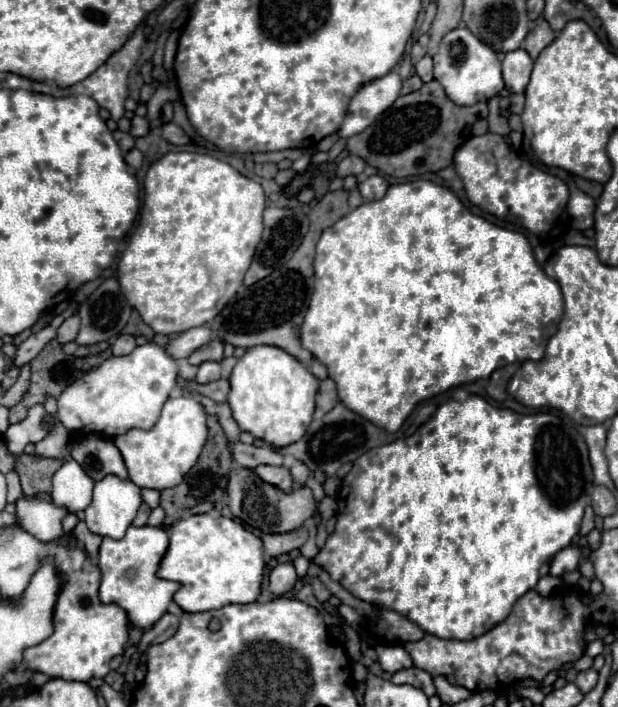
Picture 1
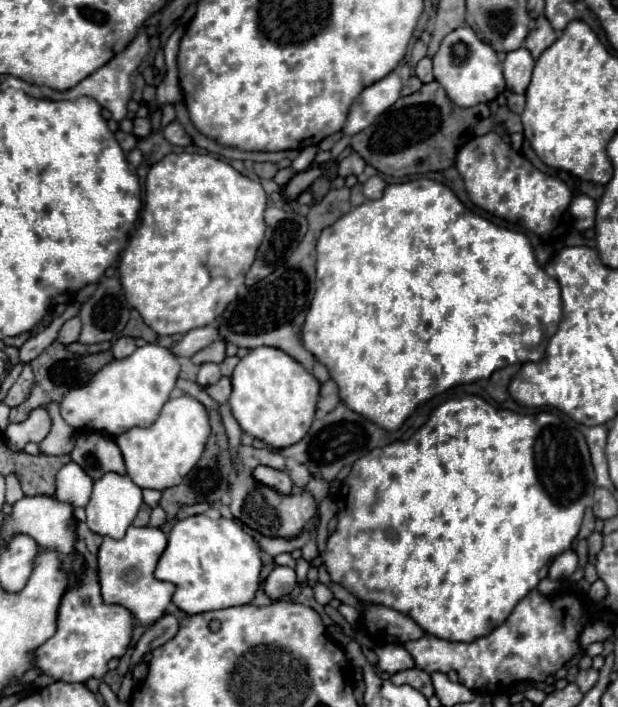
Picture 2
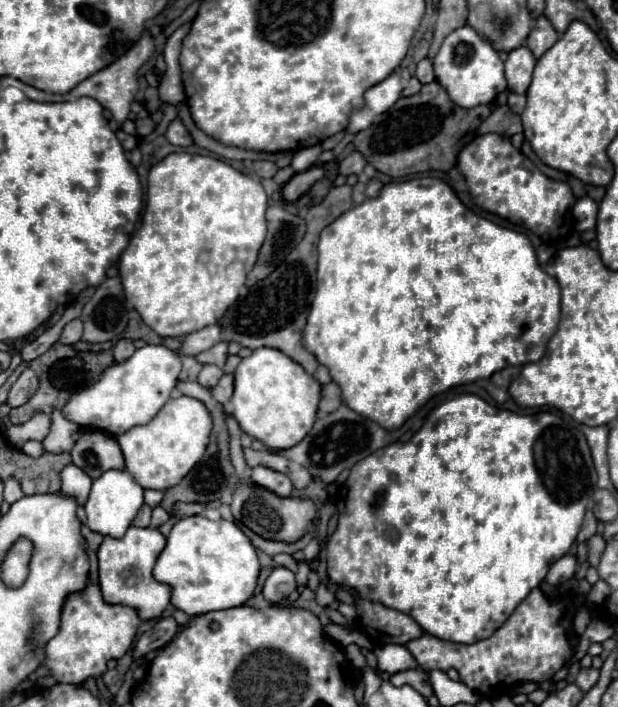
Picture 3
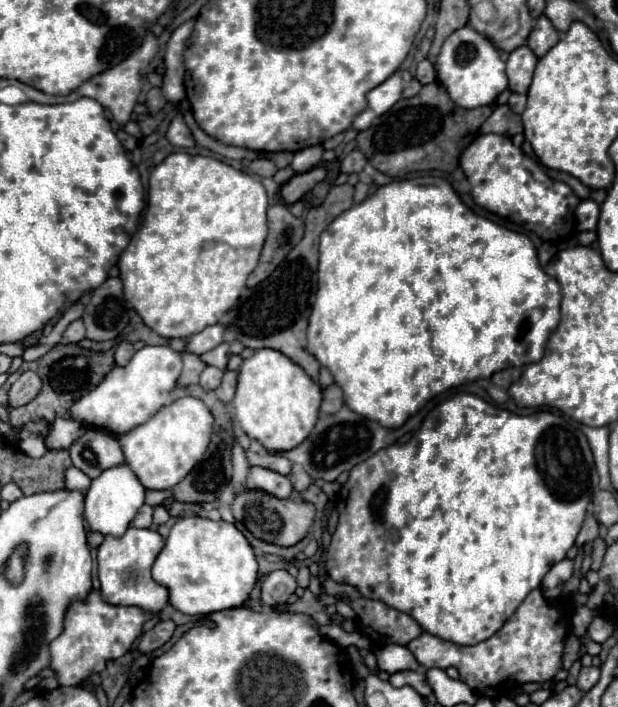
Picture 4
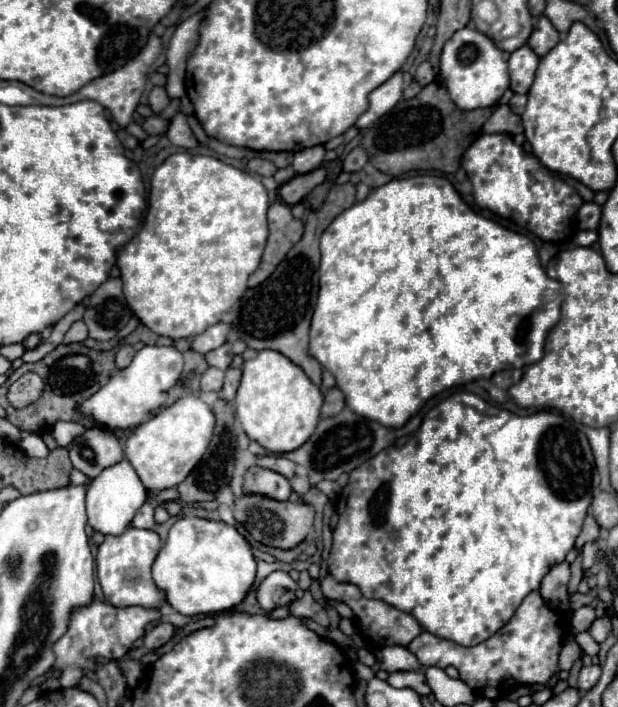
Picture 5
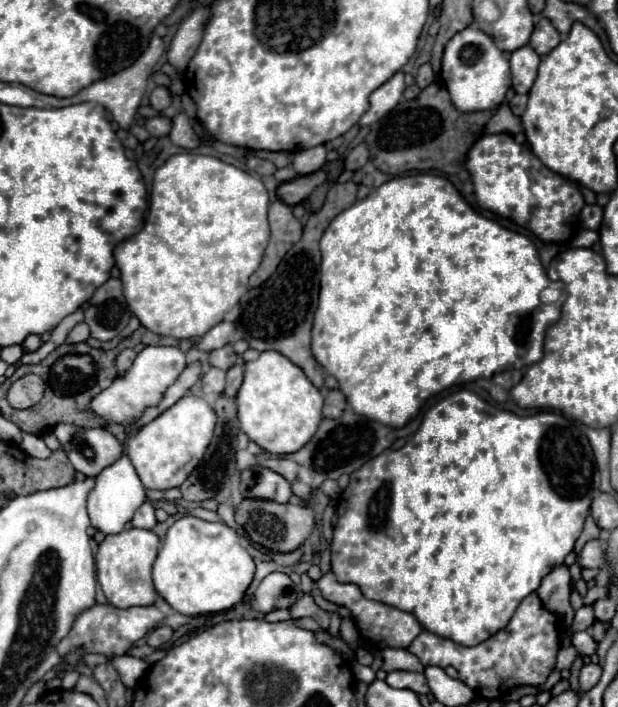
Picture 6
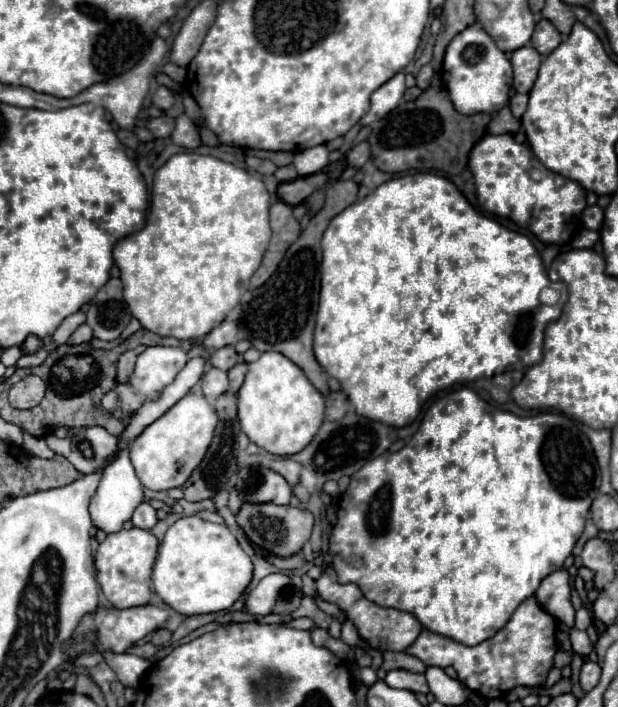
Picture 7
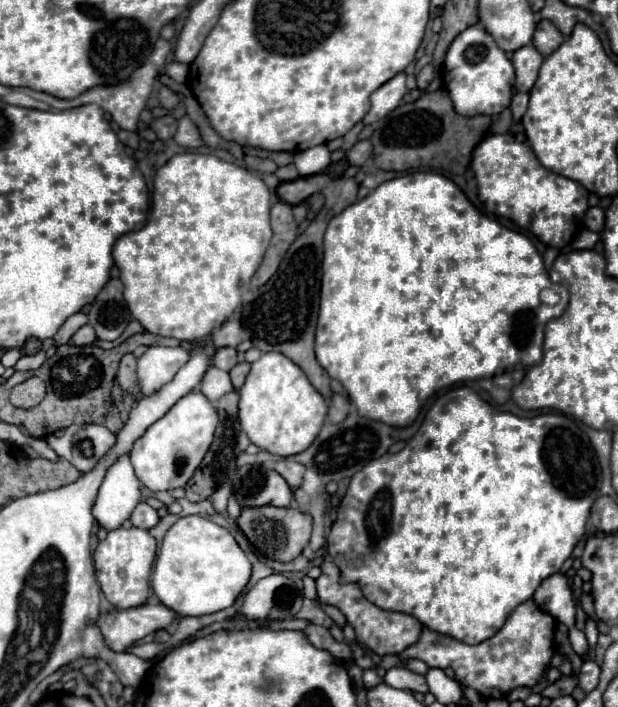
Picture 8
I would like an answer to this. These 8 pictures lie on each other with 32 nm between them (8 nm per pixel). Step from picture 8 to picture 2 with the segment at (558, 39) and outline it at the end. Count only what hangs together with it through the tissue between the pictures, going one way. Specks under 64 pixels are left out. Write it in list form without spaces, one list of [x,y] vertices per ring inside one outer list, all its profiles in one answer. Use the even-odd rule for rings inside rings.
[[[540,16],[540,18],[536,20],[534,30],[526,36],[524,48],[526,48],[534,58],[538,58],[554,40],[556,40],[556,32],[552,30],[550,22],[548,22],[544,16]]]

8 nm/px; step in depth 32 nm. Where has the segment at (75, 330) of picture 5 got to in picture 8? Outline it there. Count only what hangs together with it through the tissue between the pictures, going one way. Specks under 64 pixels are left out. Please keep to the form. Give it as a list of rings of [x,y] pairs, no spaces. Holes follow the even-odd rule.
[[[84,324],[84,326],[70,338],[70,344],[74,344],[74,346],[90,346],[94,340],[96,340],[96,332],[92,332],[92,326],[90,326],[90,324]]]

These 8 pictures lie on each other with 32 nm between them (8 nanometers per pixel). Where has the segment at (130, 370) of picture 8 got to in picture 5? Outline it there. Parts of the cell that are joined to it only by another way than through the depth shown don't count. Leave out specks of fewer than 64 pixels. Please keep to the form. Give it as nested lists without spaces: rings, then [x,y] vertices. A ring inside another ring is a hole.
[[[122,344],[116,352],[116,366],[118,368],[124,368],[132,362],[132,356],[134,356],[134,348],[130,344]]]

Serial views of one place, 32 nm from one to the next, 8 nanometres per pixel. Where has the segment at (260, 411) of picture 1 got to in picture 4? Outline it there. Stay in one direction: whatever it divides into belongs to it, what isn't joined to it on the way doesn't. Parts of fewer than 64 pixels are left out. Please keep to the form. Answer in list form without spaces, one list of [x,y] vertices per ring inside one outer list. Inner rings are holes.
[[[260,348],[250,358],[246,358],[238,368],[238,386],[236,386],[236,394],[232,400],[234,416],[238,424],[242,426],[242,430],[250,438],[262,442],[270,452],[292,450],[294,446],[304,442],[318,420],[320,402],[322,402],[322,388],[298,364],[294,364],[288,356],[284,356],[278,350]]]

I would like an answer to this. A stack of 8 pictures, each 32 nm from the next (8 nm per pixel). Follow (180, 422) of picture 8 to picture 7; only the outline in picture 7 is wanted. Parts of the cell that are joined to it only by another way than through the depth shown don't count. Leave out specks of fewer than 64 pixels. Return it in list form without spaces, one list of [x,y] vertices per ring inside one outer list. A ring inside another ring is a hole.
[[[186,394],[166,414],[162,414],[158,420],[146,426],[140,436],[130,440],[128,444],[130,460],[144,488],[170,490],[182,486],[188,480],[188,476],[194,472],[194,468],[200,464],[200,460],[204,458],[216,422],[218,422],[216,410],[204,396]]]

